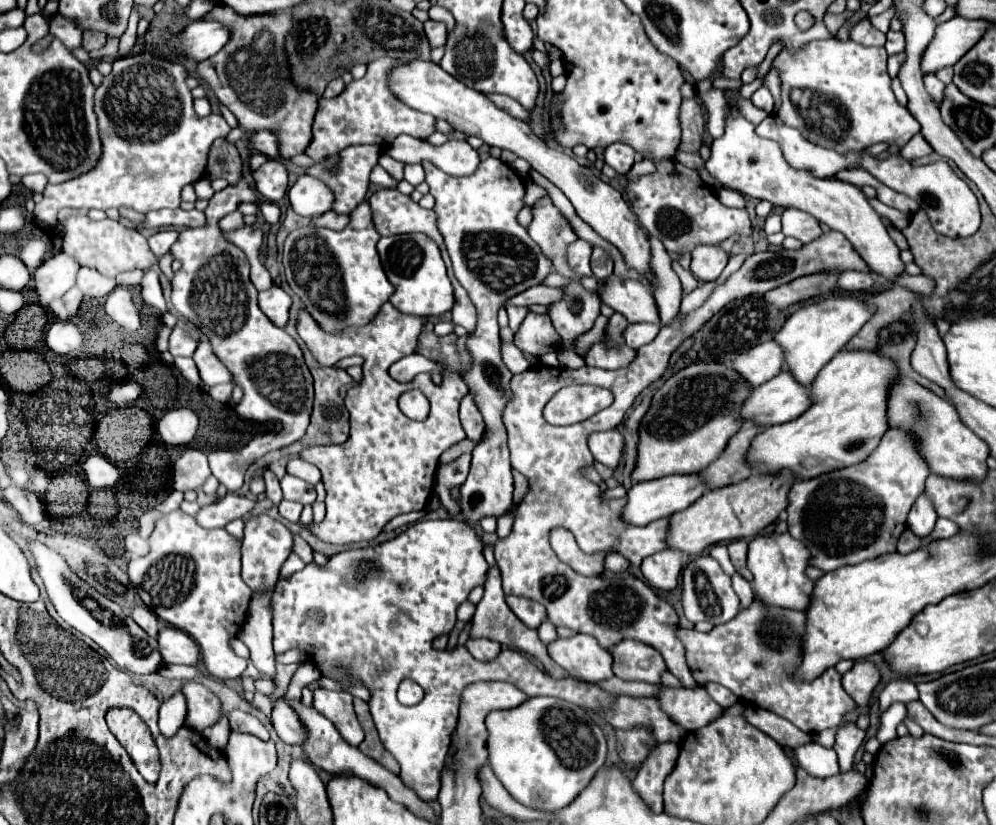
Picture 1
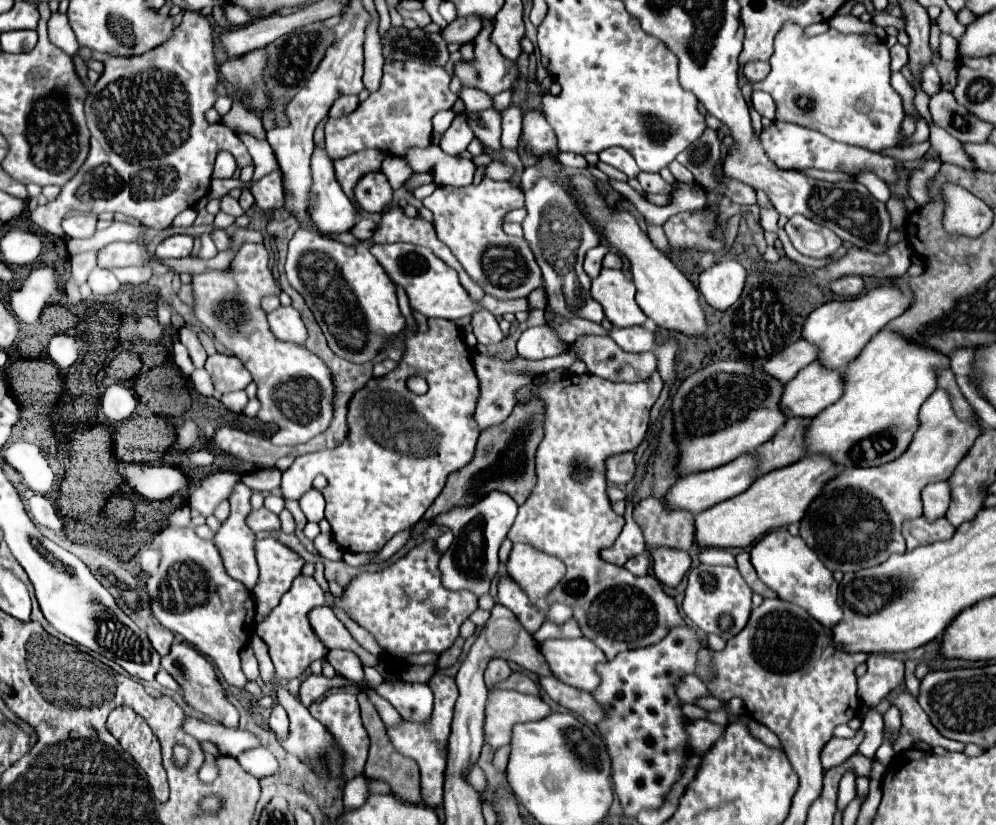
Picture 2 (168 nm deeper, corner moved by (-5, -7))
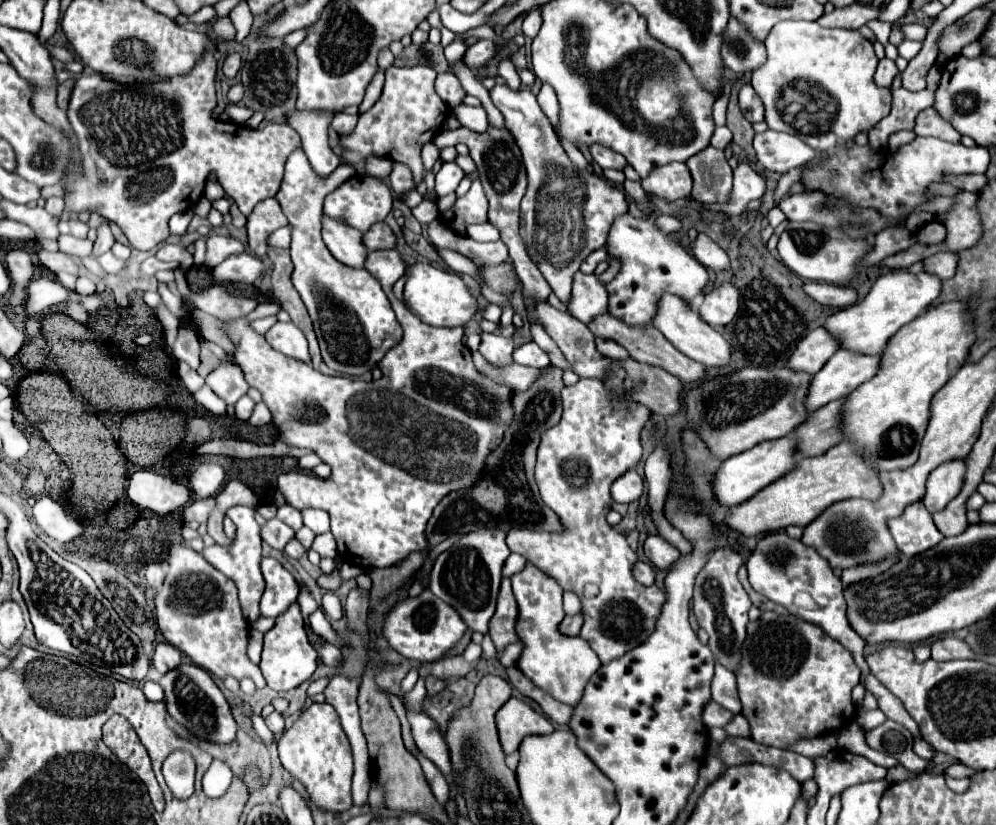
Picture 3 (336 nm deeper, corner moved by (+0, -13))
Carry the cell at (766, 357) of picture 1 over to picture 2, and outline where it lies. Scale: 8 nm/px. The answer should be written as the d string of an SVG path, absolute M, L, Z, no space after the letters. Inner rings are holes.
M800 338L798 342L784 348L780 354L766 360L762 368L778 380L790 382L802 368L806 368L806 364L812 364L814 360L818 360L818 346Z

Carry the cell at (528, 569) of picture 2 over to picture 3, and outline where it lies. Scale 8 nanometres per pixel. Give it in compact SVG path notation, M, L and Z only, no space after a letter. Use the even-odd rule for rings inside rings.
M527 562L521 572L511 576L511 584L513 584L513 594L517 598L517 604L519 604L517 634L521 642L525 644L523 654L517 662L519 670L527 678L531 678L537 686L547 690L559 702L575 706L583 696L585 684L597 672L601 662L583 638L579 636L569 638L557 632L557 624L565 616L563 606L561 606L563 588L553 576L545 574L531 562Z

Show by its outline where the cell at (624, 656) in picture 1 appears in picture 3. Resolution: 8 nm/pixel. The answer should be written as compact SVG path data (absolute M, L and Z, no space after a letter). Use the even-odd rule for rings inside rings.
M711 700L711 702L705 704L705 708L701 712L701 718L703 718L703 722L707 726L719 726L719 728L723 728L725 724L731 722L733 714L729 714L729 710L725 710L723 706L719 706L717 702Z

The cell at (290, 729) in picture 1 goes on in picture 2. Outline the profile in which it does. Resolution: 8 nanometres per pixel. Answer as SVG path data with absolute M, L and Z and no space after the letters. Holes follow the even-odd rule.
M274 704L274 708L272 708L270 728L272 728L278 736L286 736L286 732L288 732L288 716L286 716L286 710L284 710L280 704Z

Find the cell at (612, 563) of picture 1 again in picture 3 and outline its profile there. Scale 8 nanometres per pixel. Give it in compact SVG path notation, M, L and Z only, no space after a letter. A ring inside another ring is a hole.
M637 560L635 566L633 566L633 578L635 578L639 584L643 584L643 586L651 586L651 584L655 582L655 574L653 574L651 564Z

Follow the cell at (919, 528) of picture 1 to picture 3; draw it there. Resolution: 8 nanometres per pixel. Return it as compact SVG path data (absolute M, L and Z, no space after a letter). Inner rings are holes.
M953 460L937 470L933 470L927 478L927 490L923 496L925 508L933 514L943 510L961 490L961 482L965 476L965 464L963 460Z

